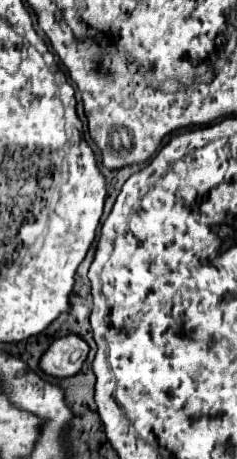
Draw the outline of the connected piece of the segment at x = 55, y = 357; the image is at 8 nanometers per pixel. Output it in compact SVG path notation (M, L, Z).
M67 335L51 343L51 347L39 359L39 367L49 377L71 377L79 373L87 353L89 345L79 335Z

